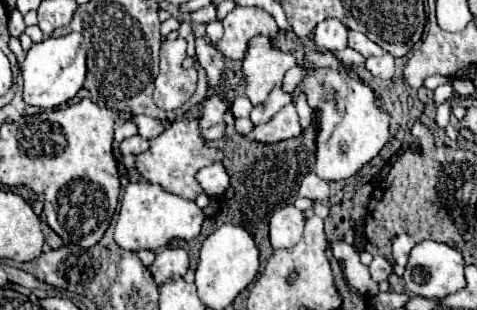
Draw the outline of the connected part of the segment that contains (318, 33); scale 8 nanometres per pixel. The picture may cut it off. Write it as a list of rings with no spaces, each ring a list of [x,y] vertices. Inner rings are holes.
[[[324,19],[314,29],[314,41],[320,51],[342,51],[346,49],[348,29],[338,19]]]

